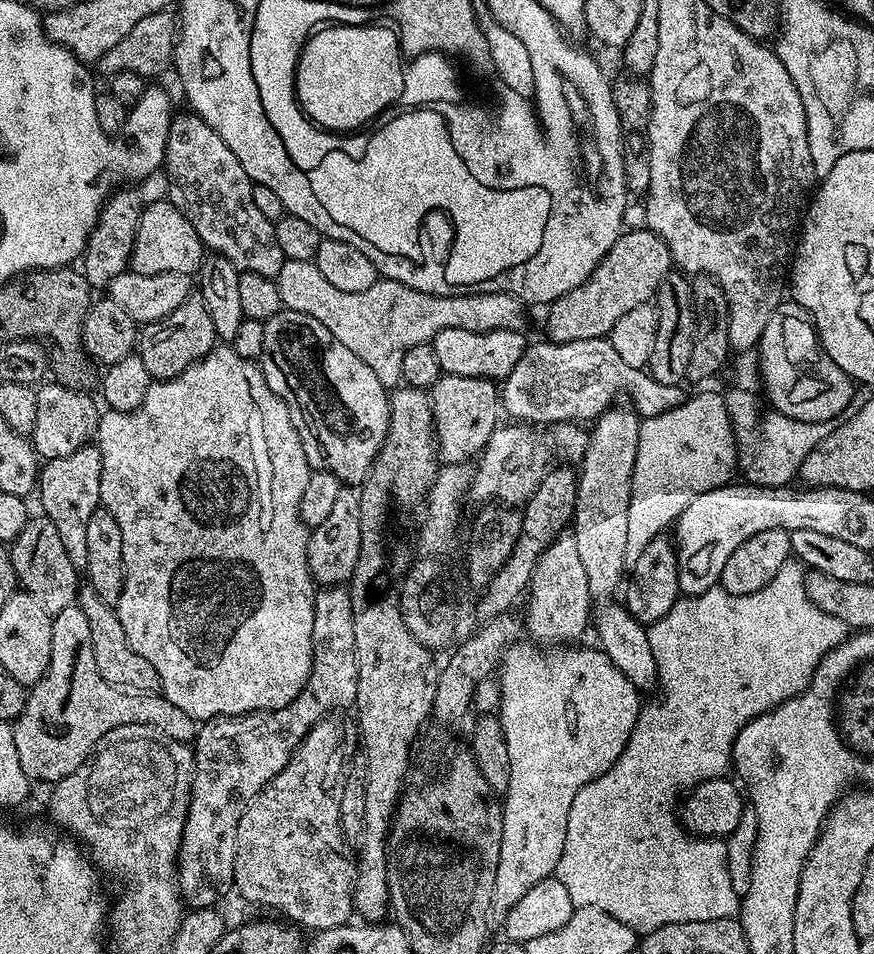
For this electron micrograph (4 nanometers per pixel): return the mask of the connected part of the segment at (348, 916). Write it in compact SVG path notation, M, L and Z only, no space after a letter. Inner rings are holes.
M340 718L319 720L294 750L286 767L249 802L238 822L234 858L234 888L242 899L273 908L293 925L318 932L347 924L354 916L352 886L356 882L356 866L353 857L348 857L349 845L340 829L338 802L342 802L344 781L350 772L348 759L358 752L358 732L351 723L336 719Z

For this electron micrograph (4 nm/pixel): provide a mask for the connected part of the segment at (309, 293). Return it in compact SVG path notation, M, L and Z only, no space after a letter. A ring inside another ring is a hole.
M285 260L282 270L274 277L278 286L280 303L287 311L306 314L322 322L346 350L358 354L370 370L374 370L378 382L392 390L401 383L403 356L411 347L427 344L442 330L520 330L525 326L525 305L508 292L469 291L469 296L435 296L422 290L414 290L393 280L378 278L370 290L347 292L330 286L310 260Z

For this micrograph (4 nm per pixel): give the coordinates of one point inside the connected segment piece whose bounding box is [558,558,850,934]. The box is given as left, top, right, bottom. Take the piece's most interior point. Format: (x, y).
(722, 660)

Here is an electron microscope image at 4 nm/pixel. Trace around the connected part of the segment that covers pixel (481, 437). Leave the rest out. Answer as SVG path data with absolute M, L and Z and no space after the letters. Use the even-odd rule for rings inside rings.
M444 374L431 387L430 395L439 459L448 466L464 466L467 460L475 461L483 452L486 442L490 442L490 434L494 434L498 427L496 408L498 412L502 396L497 385L482 378L462 378Z

